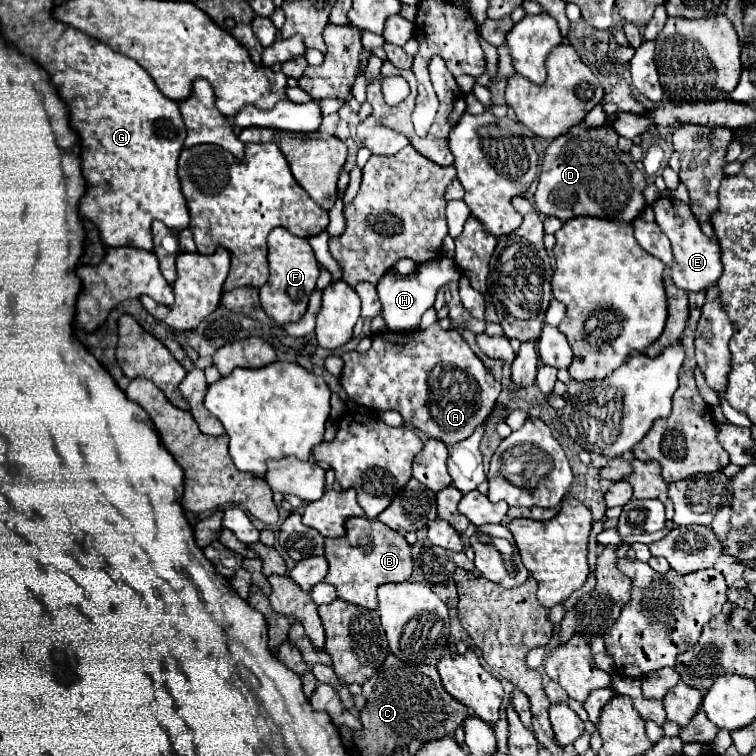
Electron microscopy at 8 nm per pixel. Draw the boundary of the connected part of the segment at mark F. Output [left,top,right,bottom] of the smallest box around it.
[260,228,320,326]

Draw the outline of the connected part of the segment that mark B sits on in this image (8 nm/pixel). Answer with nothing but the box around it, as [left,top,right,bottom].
[326,518,412,610]

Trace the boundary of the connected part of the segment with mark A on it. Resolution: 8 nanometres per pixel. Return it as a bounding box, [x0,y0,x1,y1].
[340,322,502,446]

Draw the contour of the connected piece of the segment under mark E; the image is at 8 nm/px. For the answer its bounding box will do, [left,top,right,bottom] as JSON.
[652,196,722,292]

